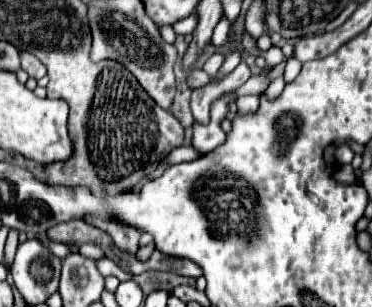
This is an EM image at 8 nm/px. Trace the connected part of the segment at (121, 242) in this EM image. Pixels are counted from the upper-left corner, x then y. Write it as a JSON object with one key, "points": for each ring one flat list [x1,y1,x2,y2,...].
{"points":[[97,223,97,227,101,227,107,235,111,235,115,247,119,247,125,253,135,255,139,249,139,237,141,233,131,229,131,227,119,227,119,223]]}

